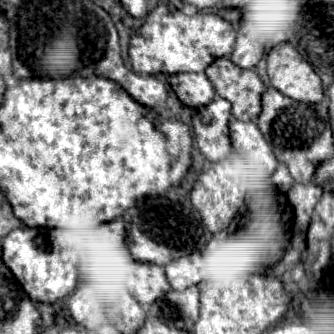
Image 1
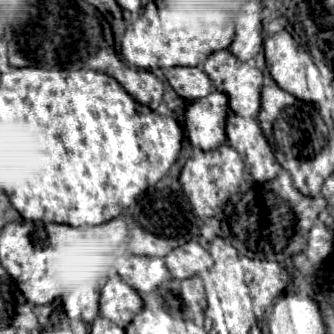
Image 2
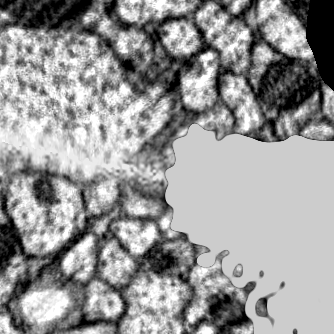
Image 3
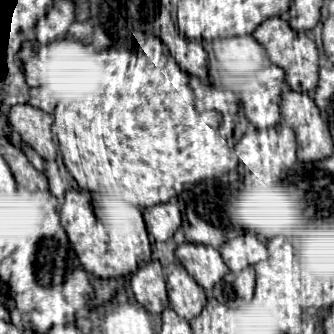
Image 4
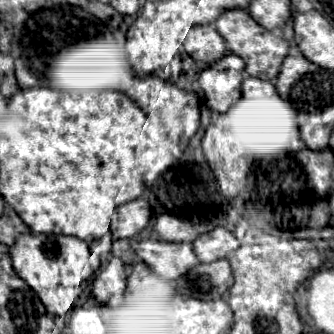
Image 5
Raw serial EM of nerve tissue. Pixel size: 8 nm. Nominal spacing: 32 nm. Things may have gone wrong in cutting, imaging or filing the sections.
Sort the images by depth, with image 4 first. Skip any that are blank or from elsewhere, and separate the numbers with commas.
4, 1, 3, 2, 5

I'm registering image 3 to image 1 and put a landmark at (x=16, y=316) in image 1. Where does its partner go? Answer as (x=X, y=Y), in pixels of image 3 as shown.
(x=3, y=270)

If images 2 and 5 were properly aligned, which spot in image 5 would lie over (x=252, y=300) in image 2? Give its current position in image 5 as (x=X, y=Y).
(x=281, y=276)

